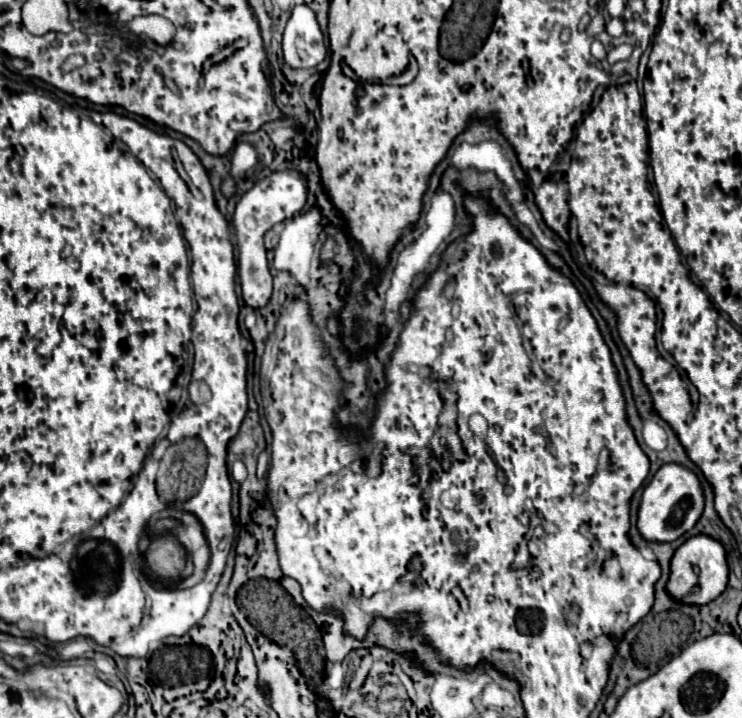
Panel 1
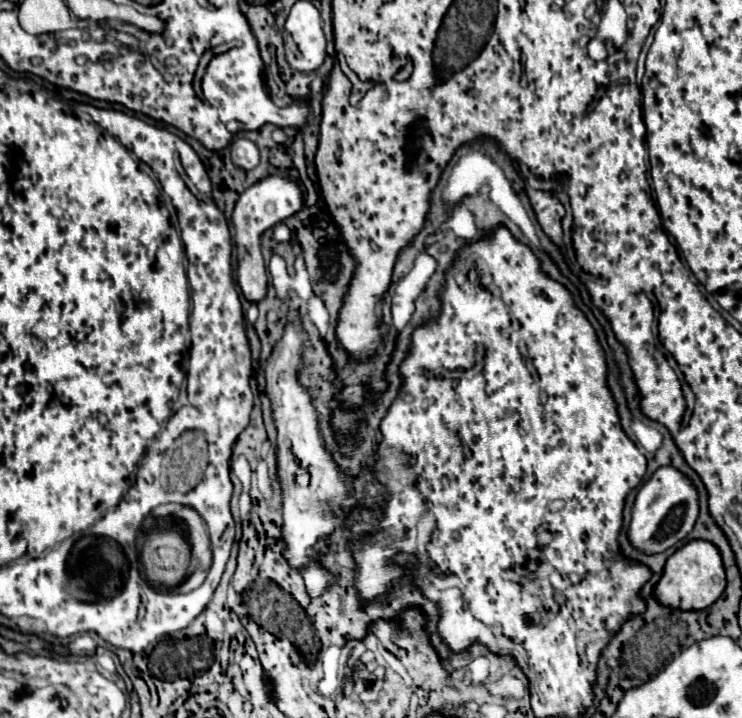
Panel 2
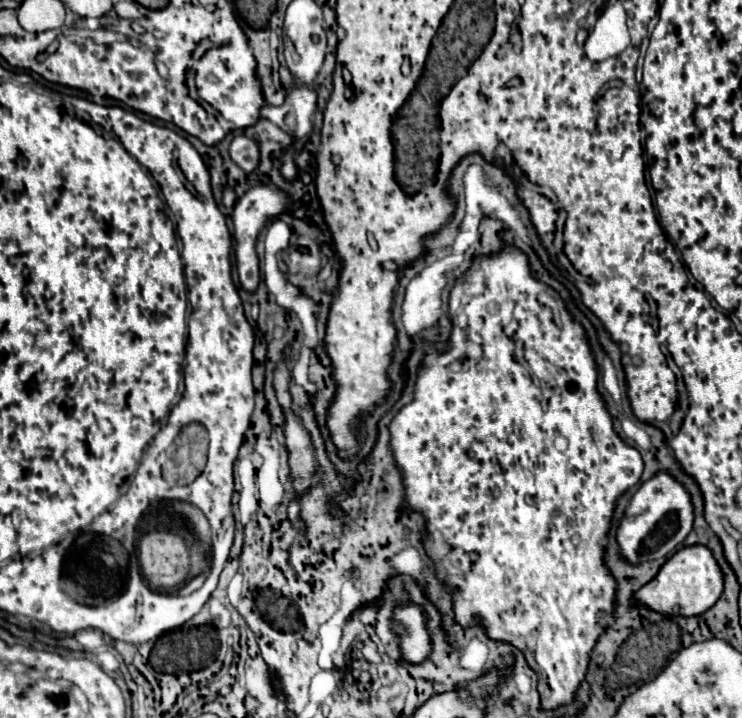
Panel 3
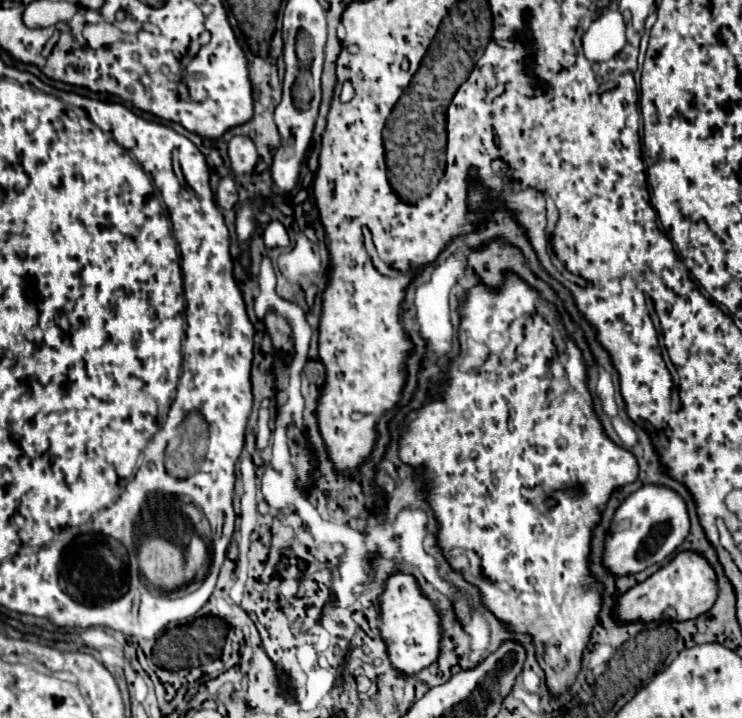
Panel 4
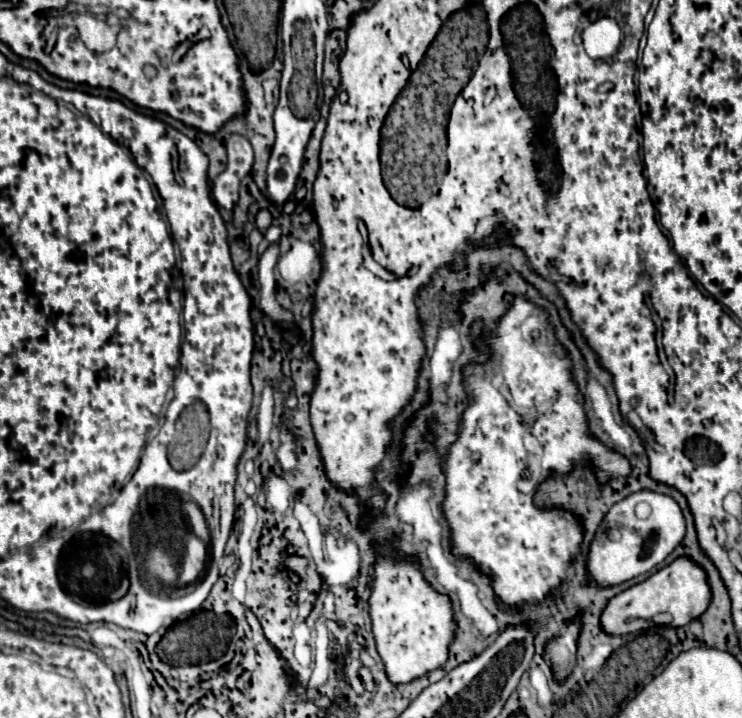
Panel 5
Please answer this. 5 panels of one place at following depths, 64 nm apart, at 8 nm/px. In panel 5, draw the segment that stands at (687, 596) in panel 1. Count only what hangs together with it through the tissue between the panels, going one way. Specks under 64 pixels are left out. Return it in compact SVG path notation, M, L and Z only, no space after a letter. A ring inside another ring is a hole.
M680 556L672 564L654 572L644 582L634 584L628 590L616 594L608 602L606 610L602 612L600 622L602 622L604 632L608 632L608 634L628 634L628 632L648 628L652 616L656 616L660 612L670 612L674 616L670 626L676 628L676 626L684 626L684 624L696 620L698 616L702 616L708 610L710 600L712 600L712 590L708 588L708 576L704 576L704 568L698 566L688 556Z

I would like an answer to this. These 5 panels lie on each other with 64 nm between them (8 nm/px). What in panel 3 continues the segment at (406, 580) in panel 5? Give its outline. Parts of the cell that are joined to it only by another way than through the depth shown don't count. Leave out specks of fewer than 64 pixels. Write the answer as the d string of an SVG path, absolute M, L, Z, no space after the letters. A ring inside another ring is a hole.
M404 606L396 610L396 620L402 626L402 652L408 662L422 662L430 654L428 632L424 628L424 616L418 606Z

